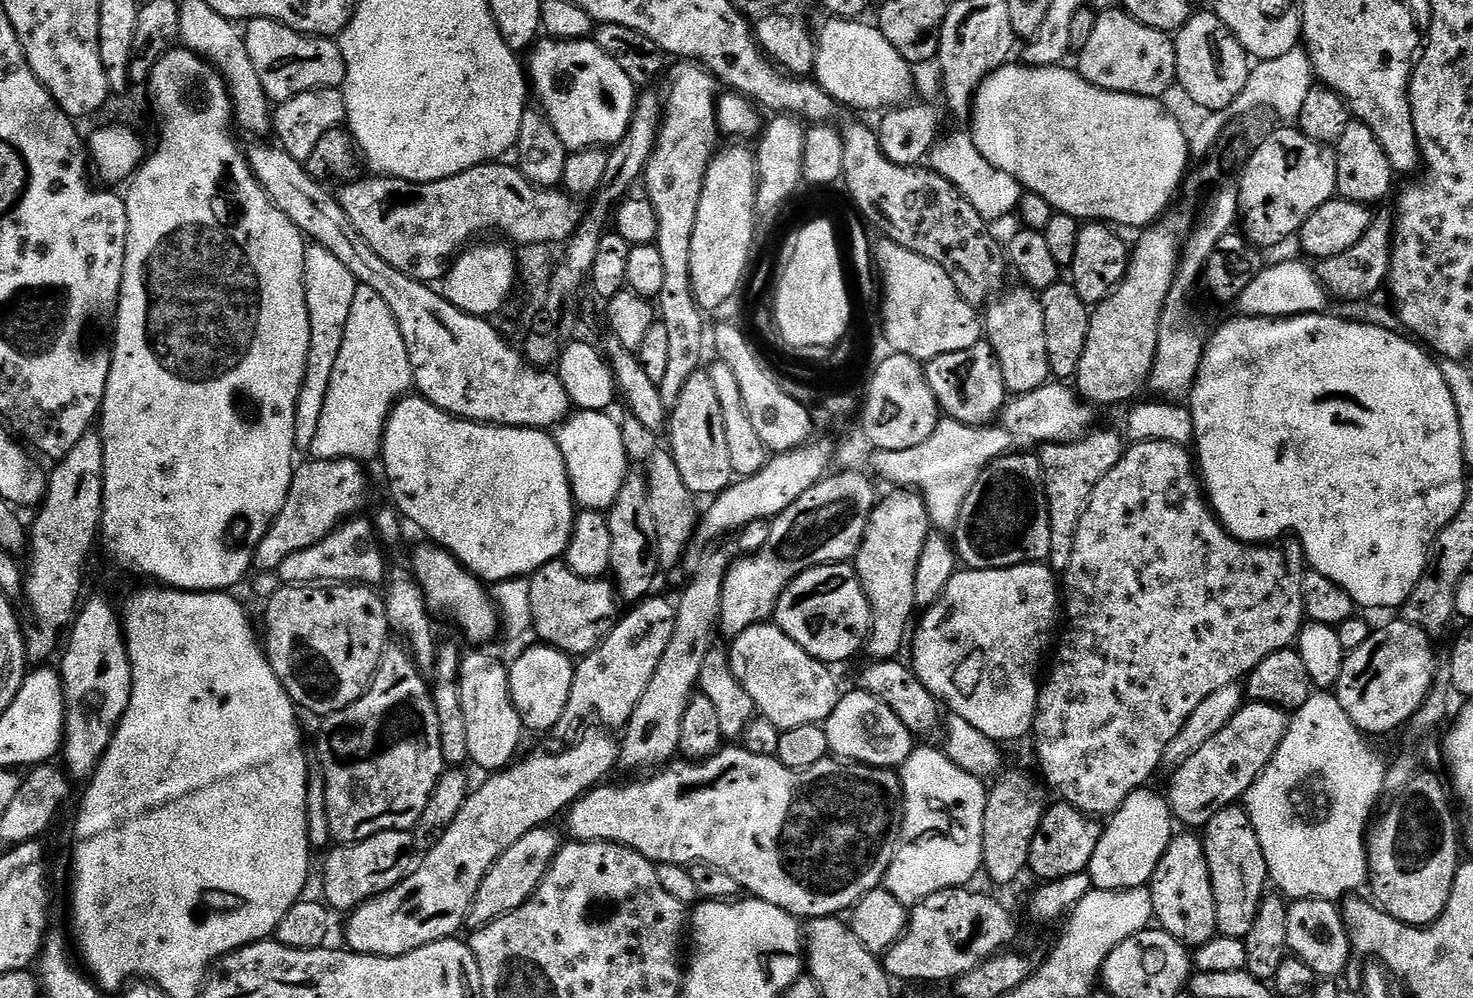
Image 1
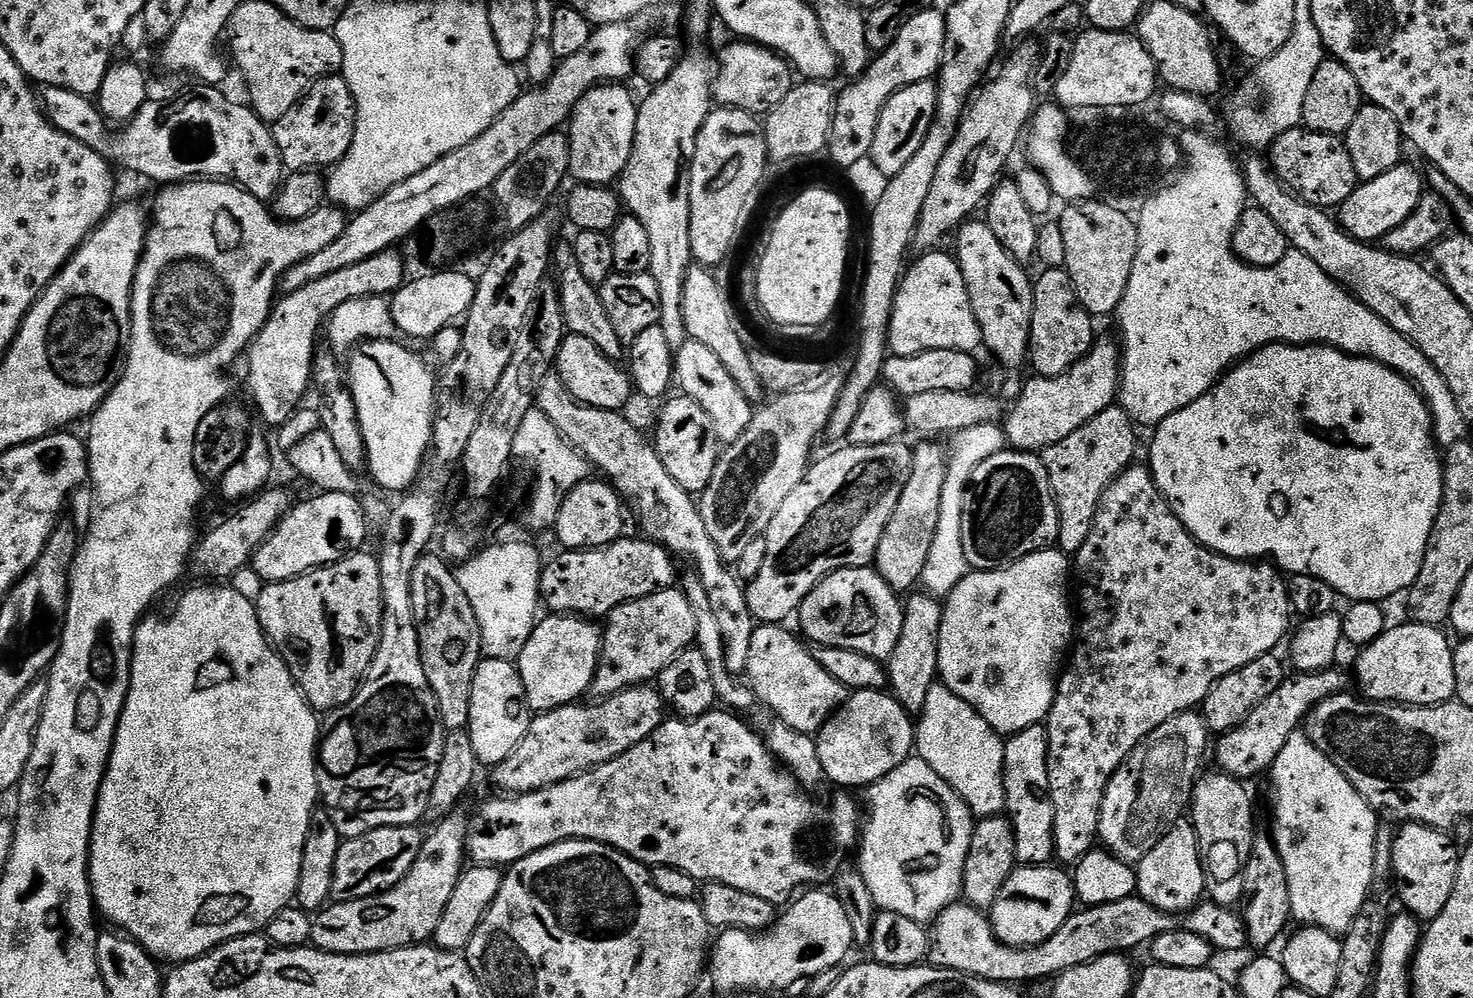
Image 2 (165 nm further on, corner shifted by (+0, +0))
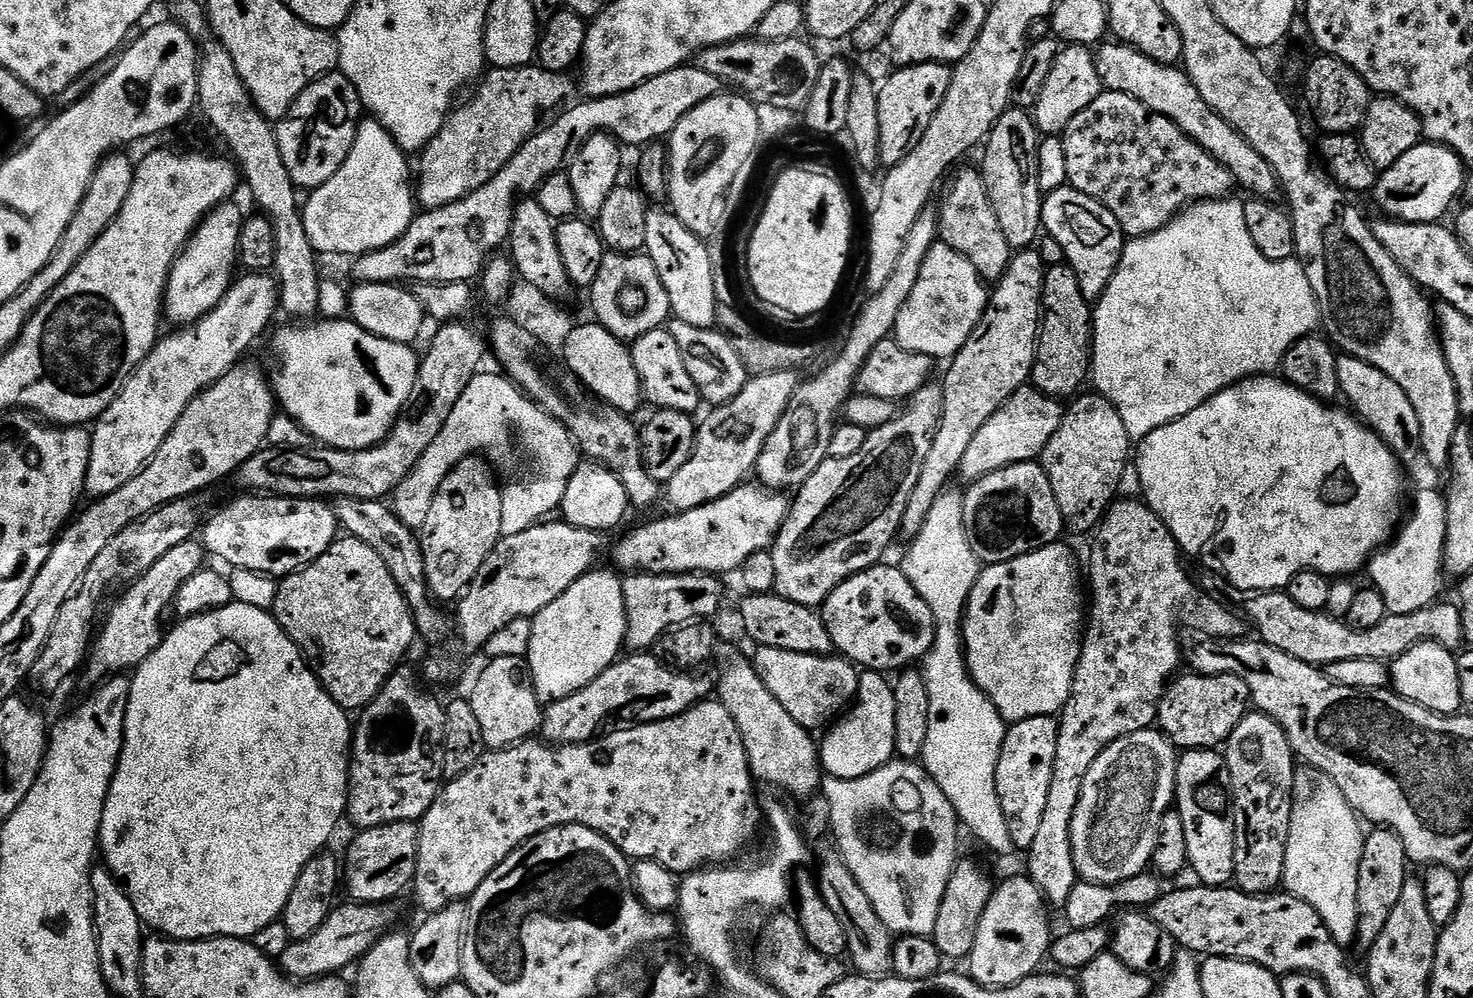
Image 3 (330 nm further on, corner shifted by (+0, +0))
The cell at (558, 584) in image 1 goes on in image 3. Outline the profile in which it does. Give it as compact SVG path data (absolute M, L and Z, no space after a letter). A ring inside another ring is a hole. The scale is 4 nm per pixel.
M743 482L717 500L706 502L697 509L686 510L679 514L664 516L661 520L652 520L641 528L634 528L626 533L616 544L612 552L615 567L624 574L647 574L650 576L681 576L687 572L701 574L735 573L750 558L750 554L758 554L771 549L776 536L780 533L788 517L790 500L783 491L764 487L759 482Z

